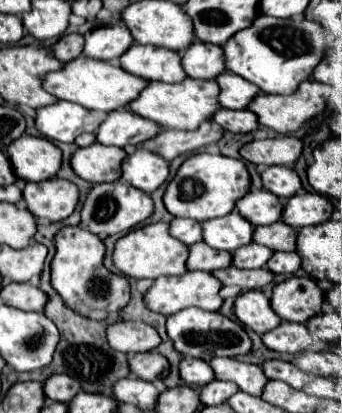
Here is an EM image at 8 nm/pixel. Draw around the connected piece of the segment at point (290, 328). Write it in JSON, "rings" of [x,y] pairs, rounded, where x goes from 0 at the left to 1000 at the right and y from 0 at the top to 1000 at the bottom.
{"rings":[[[825,777],[807,797],[766,811],[766,826],[784,845],[813,855],[877,855],[906,845],[912,816],[895,797],[895,787]]]}

